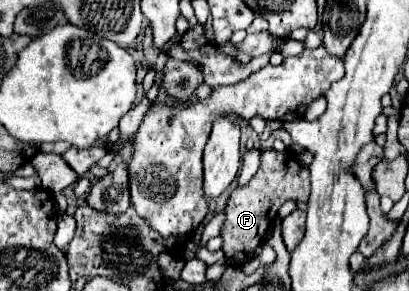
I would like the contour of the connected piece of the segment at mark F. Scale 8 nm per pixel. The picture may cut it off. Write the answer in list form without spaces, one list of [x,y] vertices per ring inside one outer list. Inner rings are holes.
[[[266,150],[262,154],[262,162],[258,172],[252,176],[252,180],[244,188],[236,188],[230,194],[228,206],[226,206],[226,222],[222,226],[222,238],[226,252],[226,258],[230,258],[234,264],[244,264],[252,258],[258,244],[262,244],[264,236],[268,234],[270,222],[276,218],[278,208],[284,204],[284,200],[304,200],[310,192],[310,176],[308,168],[298,164],[298,160],[290,152],[276,152]]]

